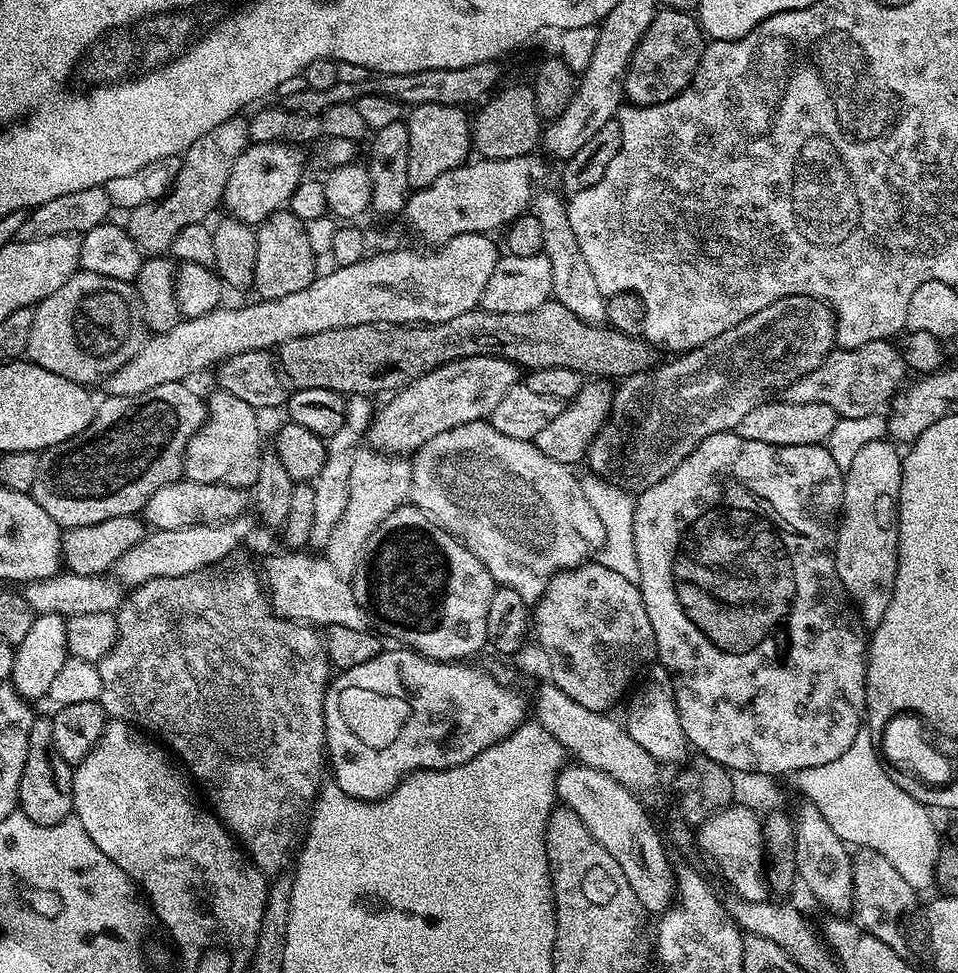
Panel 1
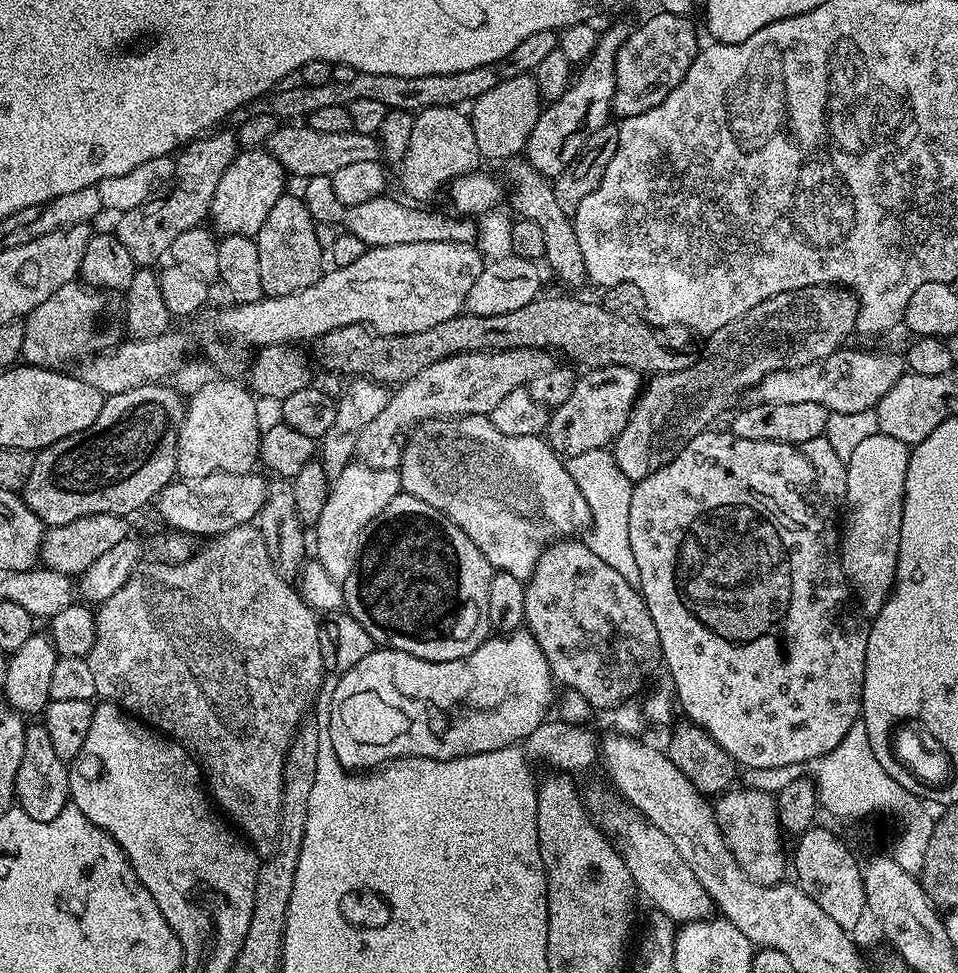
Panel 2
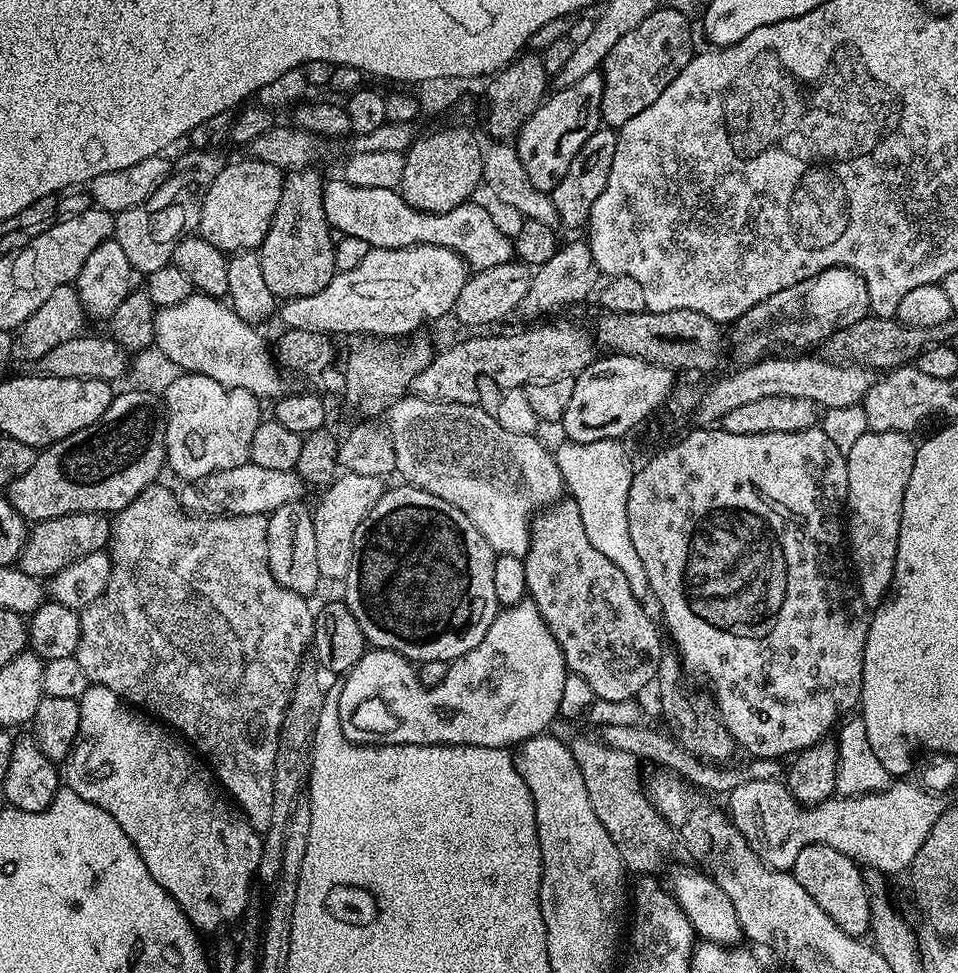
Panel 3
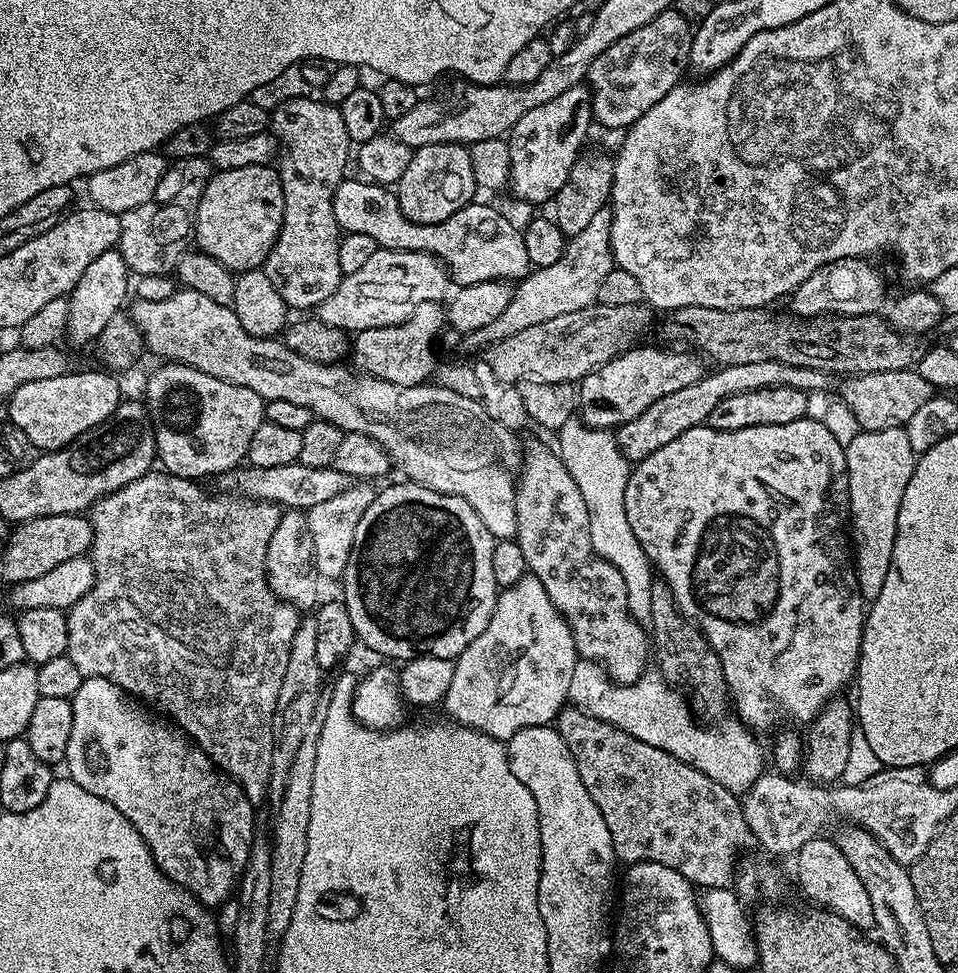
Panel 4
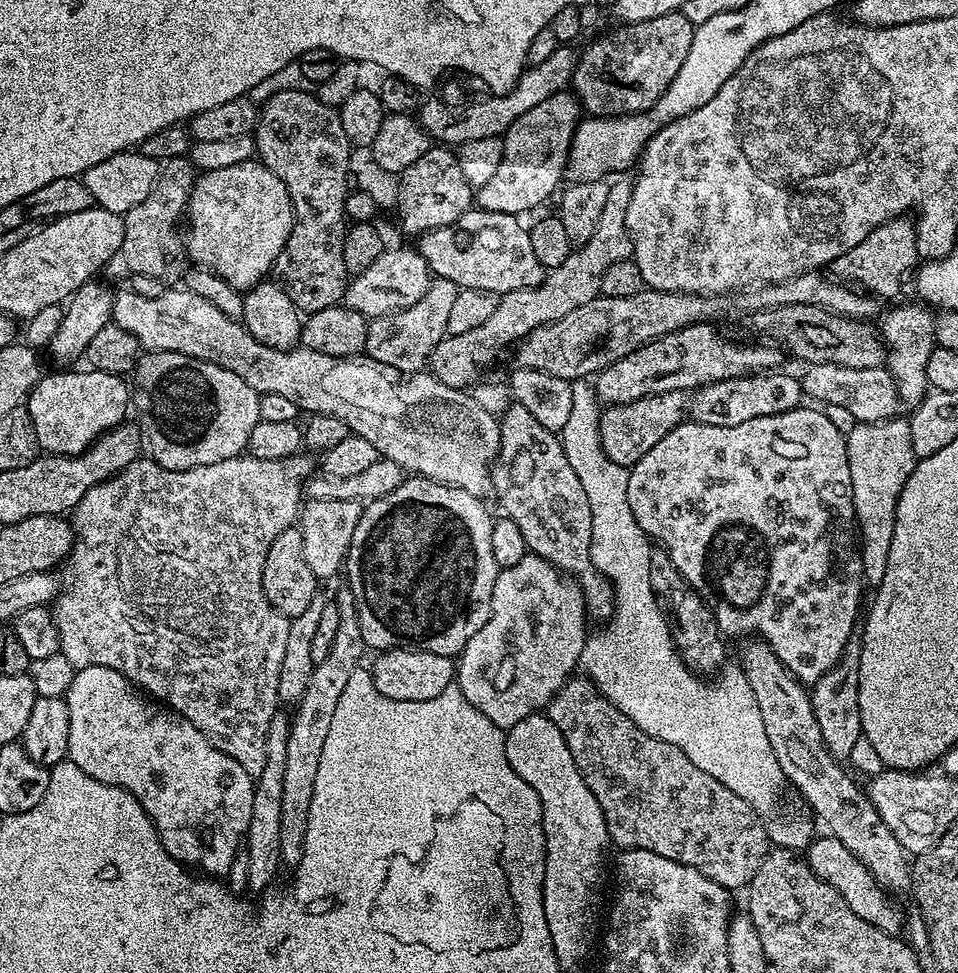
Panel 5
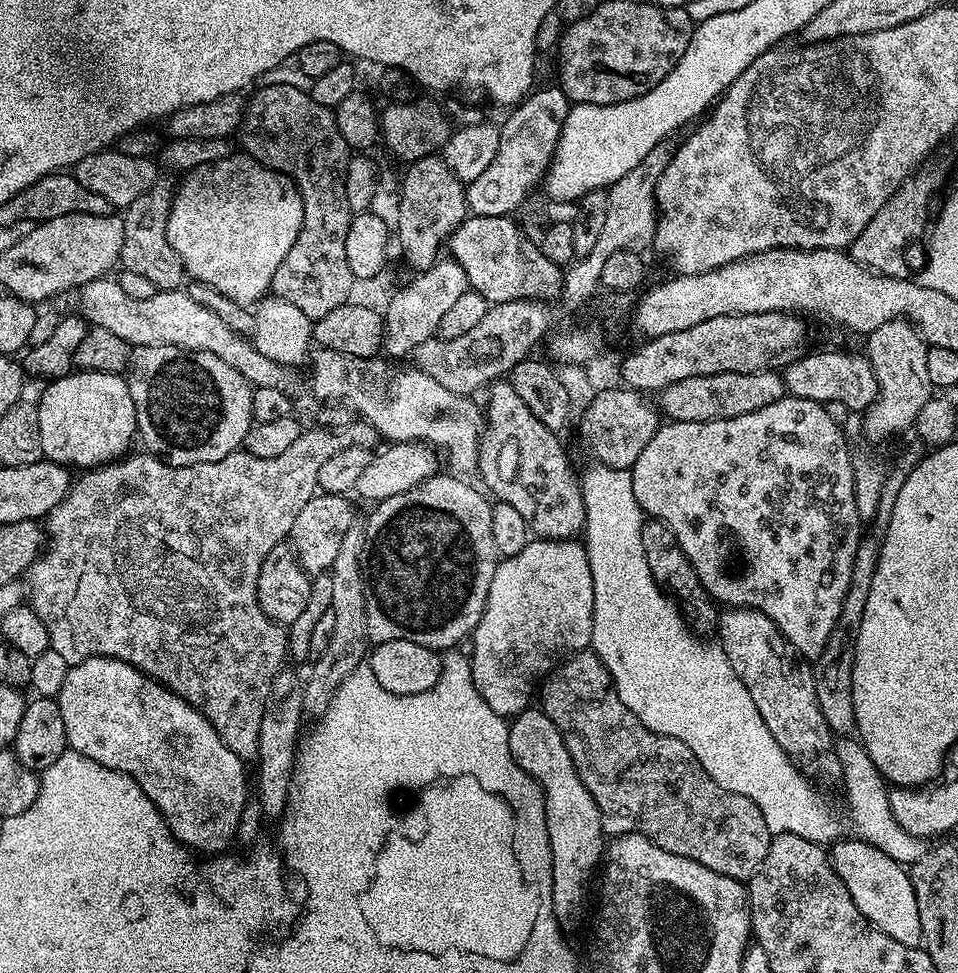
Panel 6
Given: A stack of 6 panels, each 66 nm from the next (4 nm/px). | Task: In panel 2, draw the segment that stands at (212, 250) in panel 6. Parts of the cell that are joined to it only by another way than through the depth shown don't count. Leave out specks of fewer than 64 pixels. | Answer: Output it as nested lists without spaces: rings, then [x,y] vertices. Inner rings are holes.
[[[267,150],[237,151],[234,162],[226,166],[226,174],[218,181],[218,190],[214,190],[210,224],[221,237],[250,236],[266,222],[270,210],[274,210],[274,202],[285,195],[284,168]]]

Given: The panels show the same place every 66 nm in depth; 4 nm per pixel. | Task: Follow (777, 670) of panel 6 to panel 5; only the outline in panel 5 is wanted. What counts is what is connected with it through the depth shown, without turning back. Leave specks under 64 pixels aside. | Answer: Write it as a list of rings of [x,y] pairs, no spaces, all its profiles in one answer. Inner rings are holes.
[[[761,640],[753,641],[743,650],[740,667],[754,692],[770,748],[785,781],[800,792],[813,812],[815,835],[838,838],[870,870],[882,888],[892,892],[909,891],[912,875],[907,855],[886,824],[880,822],[867,793],[858,788],[843,769],[845,767],[824,749],[822,732],[814,718],[807,687],[785,668],[768,644]]]

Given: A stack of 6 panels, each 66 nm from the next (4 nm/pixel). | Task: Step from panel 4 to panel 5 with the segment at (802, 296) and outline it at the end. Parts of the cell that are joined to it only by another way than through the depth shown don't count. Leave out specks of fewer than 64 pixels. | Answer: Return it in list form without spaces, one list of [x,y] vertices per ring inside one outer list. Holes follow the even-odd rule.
[[[908,218],[887,220],[880,224],[854,250],[846,250],[830,265],[830,272],[835,279],[847,282],[852,286],[859,286],[873,297],[896,296],[904,288],[904,283],[913,279],[918,268],[916,255],[916,225]]]

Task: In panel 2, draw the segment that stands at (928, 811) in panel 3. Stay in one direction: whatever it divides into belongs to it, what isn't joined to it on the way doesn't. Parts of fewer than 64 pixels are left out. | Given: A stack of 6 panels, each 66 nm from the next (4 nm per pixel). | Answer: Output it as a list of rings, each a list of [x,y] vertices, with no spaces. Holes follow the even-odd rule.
[[[743,786],[721,792],[714,804],[716,825],[722,830],[734,858],[742,866],[745,876],[759,884],[778,884],[784,876],[784,844],[780,841],[780,813],[769,793]]]

